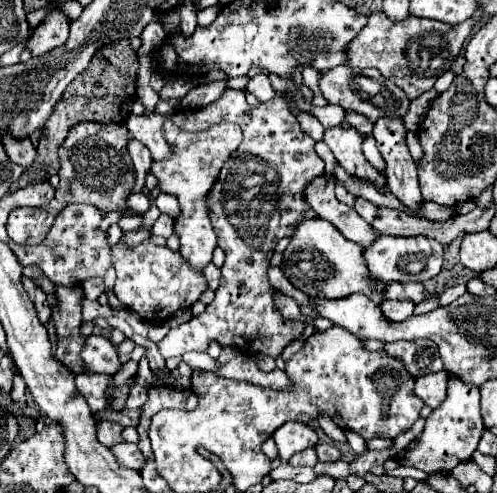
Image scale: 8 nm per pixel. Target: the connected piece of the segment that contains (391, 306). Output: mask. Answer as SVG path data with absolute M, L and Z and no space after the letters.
M387 300L381 304L381 312L389 322L407 320L413 314L413 302L409 300Z

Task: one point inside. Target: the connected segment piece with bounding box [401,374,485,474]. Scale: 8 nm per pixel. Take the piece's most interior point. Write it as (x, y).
(451, 434)

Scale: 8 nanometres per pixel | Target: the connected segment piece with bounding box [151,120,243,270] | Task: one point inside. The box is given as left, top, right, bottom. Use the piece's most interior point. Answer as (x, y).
(196, 159)

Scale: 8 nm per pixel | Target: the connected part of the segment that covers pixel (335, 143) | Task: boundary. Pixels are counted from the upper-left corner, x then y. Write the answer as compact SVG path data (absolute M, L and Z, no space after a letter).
M329 128L325 132L323 142L331 148L337 164L351 176L359 178L359 180L367 180L373 186L377 186L377 190L385 192L385 174L377 172L377 168L373 168L367 158L361 152L361 142L363 136L355 130L355 128Z

